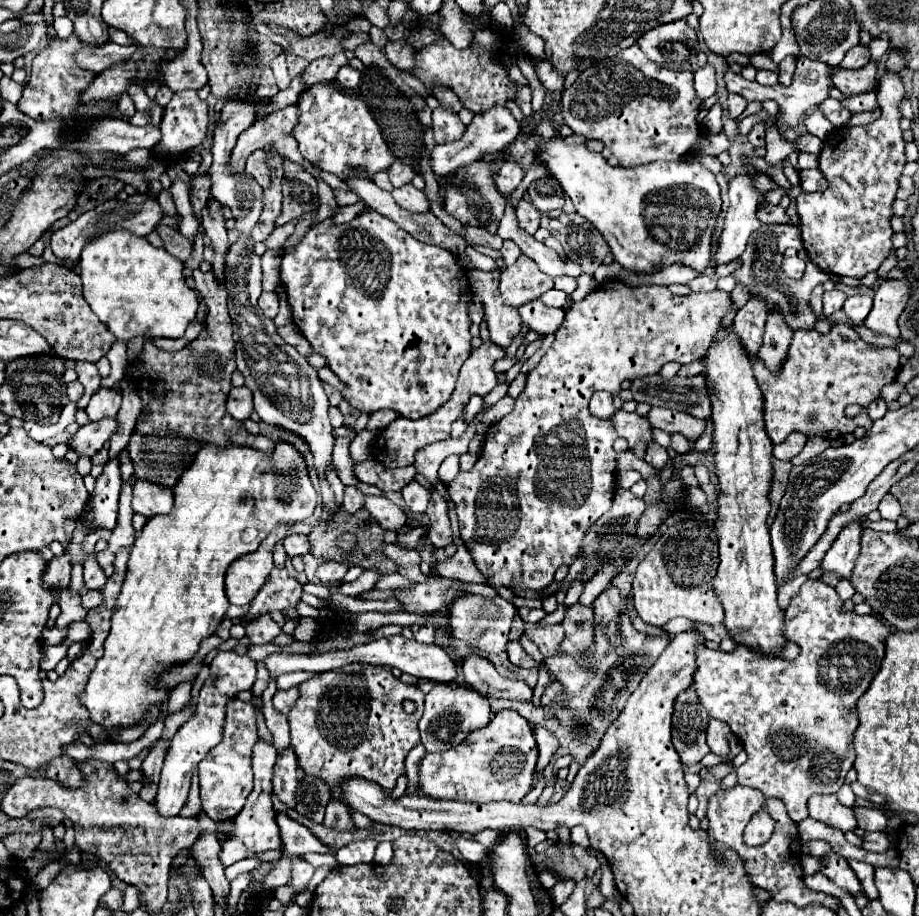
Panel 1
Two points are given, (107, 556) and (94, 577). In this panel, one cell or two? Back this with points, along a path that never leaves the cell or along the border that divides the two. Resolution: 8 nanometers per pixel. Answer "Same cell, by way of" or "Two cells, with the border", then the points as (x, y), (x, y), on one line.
Two cells, with the border (96, 556), (99, 565), (102, 567), (102, 570), (105, 572), (105, 575), (108, 578)

